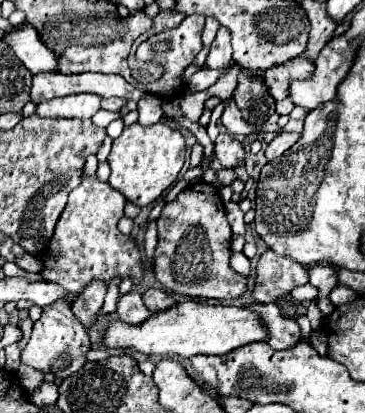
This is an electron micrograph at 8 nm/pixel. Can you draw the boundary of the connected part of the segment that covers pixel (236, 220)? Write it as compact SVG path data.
M227 203L225 205L227 209L227 219L229 219L229 225L233 229L235 235L245 235L245 221L243 221L243 211L239 209L237 203Z

